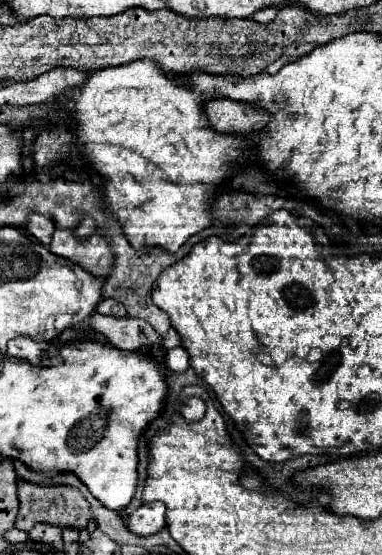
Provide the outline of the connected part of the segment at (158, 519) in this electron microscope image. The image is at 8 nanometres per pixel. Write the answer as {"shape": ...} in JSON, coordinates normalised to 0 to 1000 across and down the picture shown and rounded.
{"shape":[[[419,903],[377,906],[346,928],[335,928],[330,946],[335,946],[340,957],[351,957],[356,964],[372,964],[372,968],[429,953],[435,950],[435,914],[429,914],[429,906],[419,906]]]}

